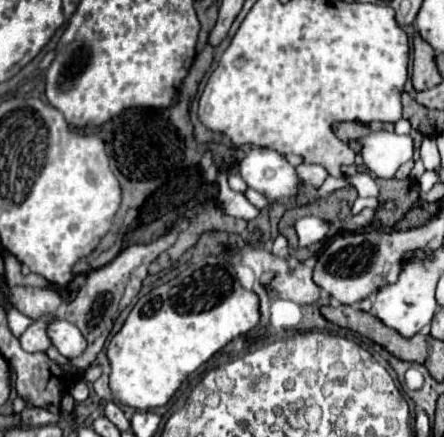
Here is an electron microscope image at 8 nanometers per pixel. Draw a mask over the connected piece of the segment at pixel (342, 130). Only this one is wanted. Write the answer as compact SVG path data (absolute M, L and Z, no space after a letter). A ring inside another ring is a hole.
M343 121L343 123L337 123L335 125L335 135L341 139L341 141L353 141L353 139L361 139L369 133L369 125L365 123L355 123L355 121Z

